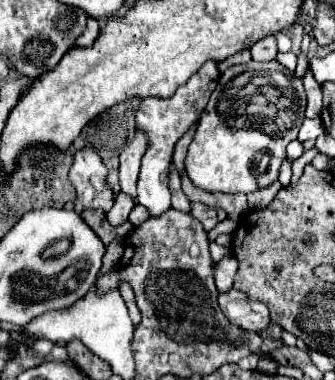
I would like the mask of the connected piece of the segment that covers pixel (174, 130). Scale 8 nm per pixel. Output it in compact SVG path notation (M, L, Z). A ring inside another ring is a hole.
M206 62L184 86L176 90L176 94L168 100L160 98L144 98L140 108L136 110L136 128L148 136L146 152L142 156L142 168L138 176L138 204L146 206L150 210L150 216L158 216L170 208L170 186L168 186L168 176L170 176L170 162L174 154L176 142L198 122L206 102L210 100L210 94L214 86L218 84L218 64L216 62Z

